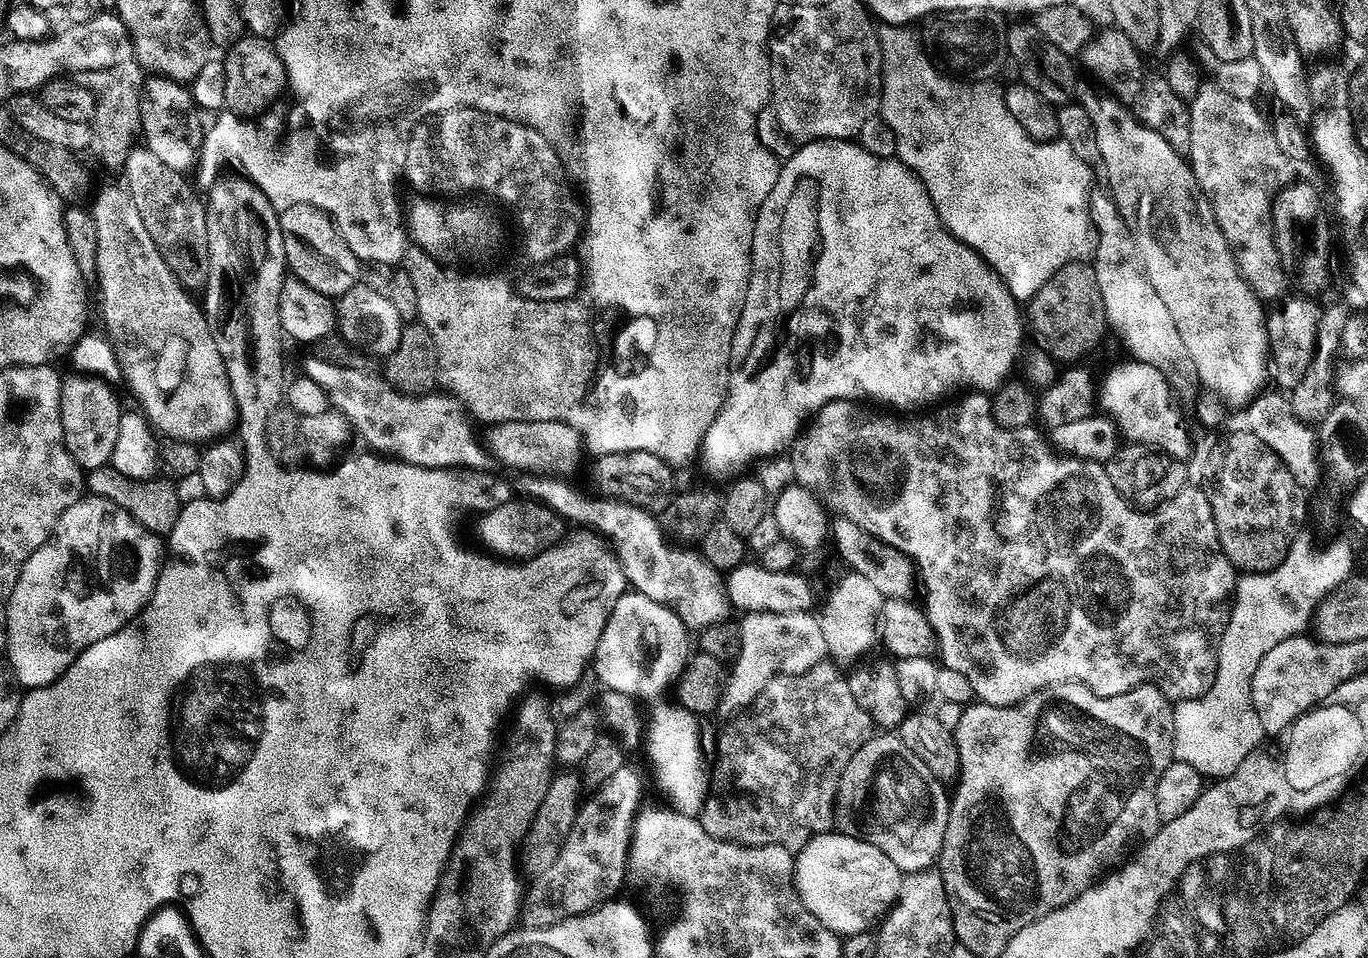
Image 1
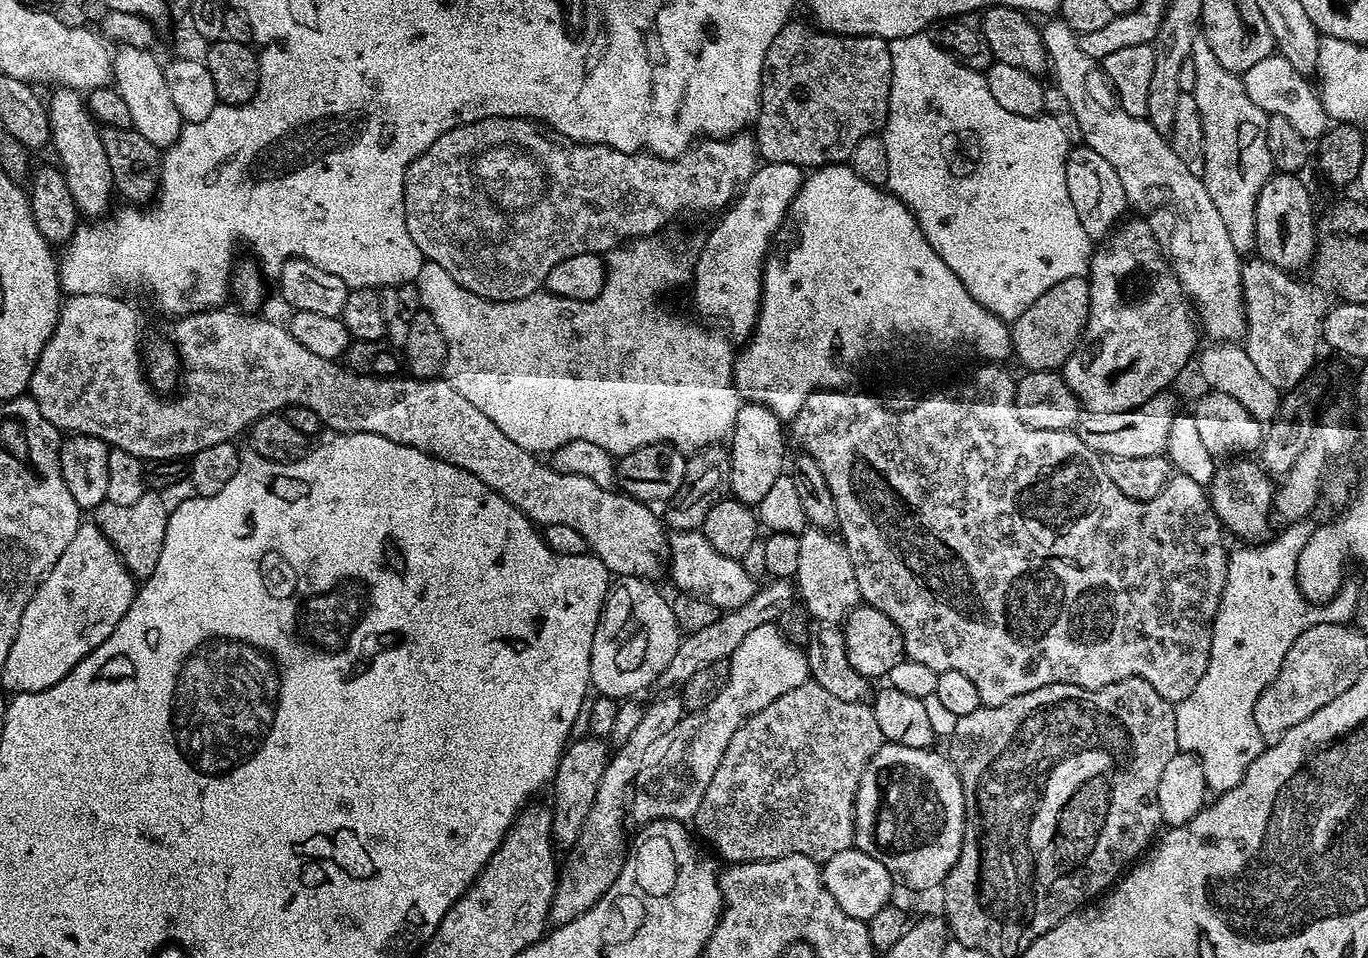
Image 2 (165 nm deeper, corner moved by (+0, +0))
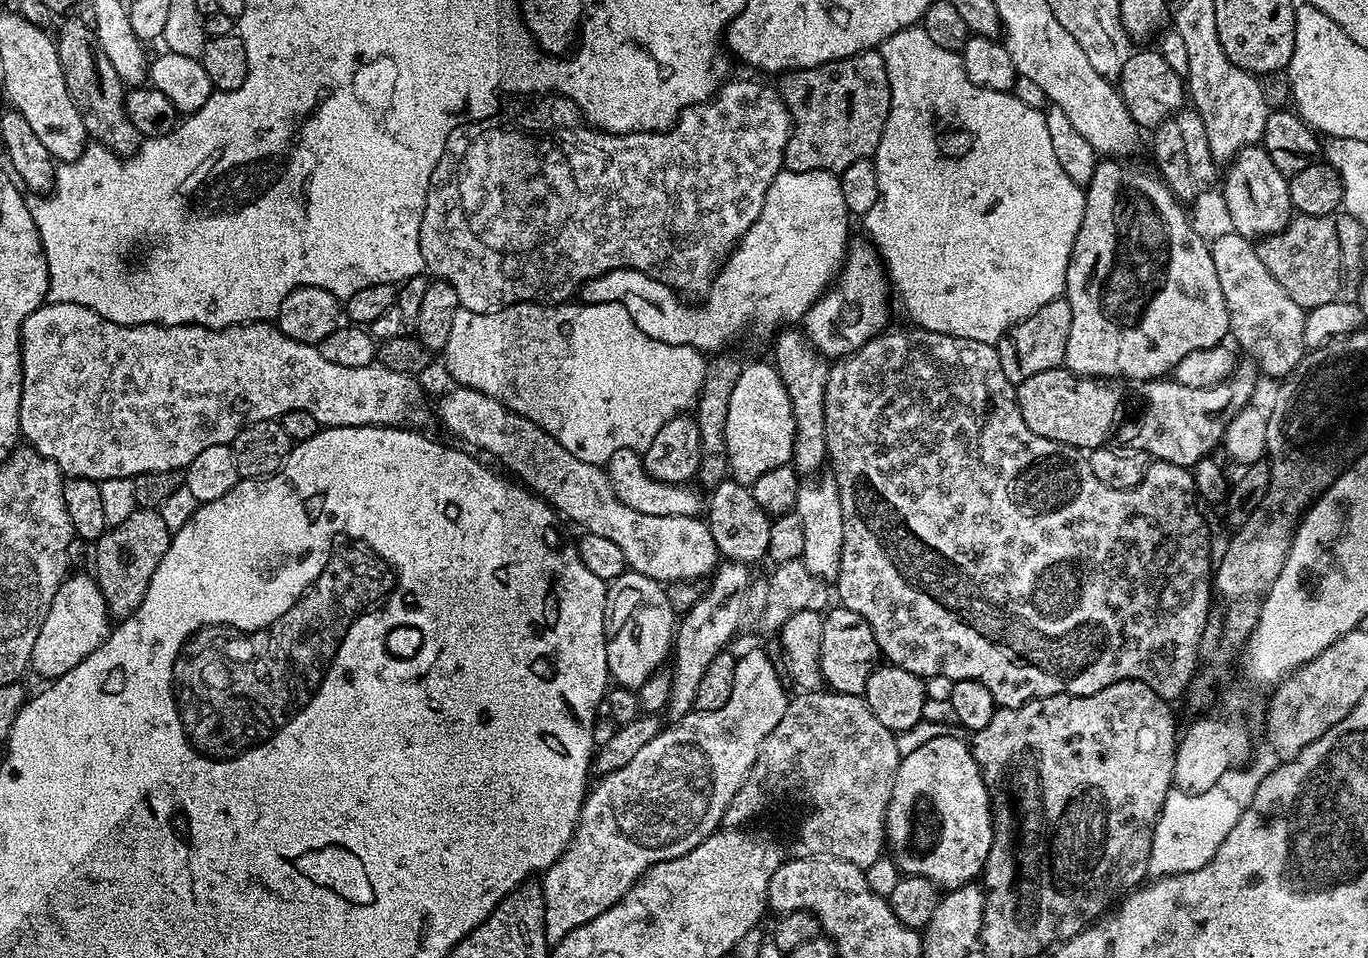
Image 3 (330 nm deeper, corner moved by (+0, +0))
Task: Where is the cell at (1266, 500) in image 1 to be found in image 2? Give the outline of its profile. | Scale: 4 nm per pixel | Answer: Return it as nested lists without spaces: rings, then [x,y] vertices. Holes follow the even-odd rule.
[[[1238,458],[1219,465],[1208,485],[1209,500],[1221,525],[1243,543],[1260,544],[1271,535],[1270,518],[1276,502],[1276,484],[1272,481],[1273,477],[1259,461]]]

